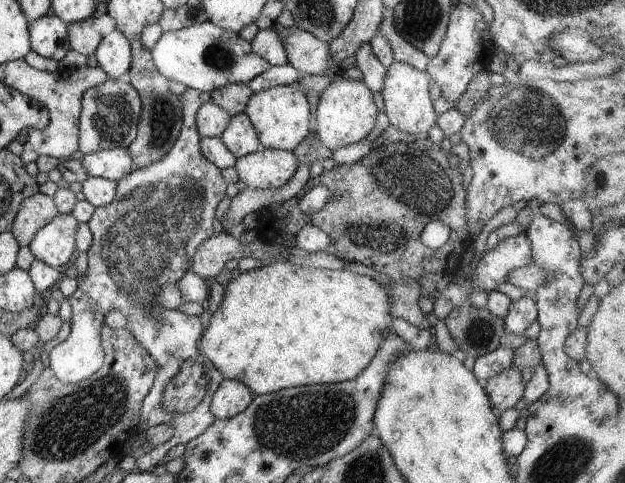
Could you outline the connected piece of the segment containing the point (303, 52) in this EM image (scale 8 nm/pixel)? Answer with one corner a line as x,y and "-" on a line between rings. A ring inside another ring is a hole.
276,26
283,43
288,63
302,75
323,74
330,68
328,43
315,38
310,32
292,27

